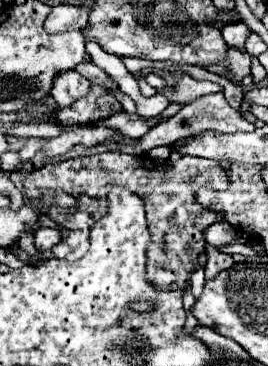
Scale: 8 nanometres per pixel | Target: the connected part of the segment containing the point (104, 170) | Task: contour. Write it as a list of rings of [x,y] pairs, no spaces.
[[[100,153],[92,157],[70,159],[58,165],[46,165],[28,173],[24,177],[24,197],[42,209],[40,199],[48,193],[72,193],[78,199],[76,207],[62,209],[62,207],[48,207],[44,213],[58,223],[62,231],[61,243],[52,248],[55,258],[76,261],[87,253],[90,242],[90,227],[106,215],[106,191],[110,187],[128,187],[132,189],[146,205],[146,221],[152,235],[152,245],[148,247],[148,283],[162,291],[186,289],[190,275],[196,269],[206,267],[206,227],[220,223],[222,213],[202,207],[196,201],[196,191],[204,185],[214,191],[228,189],[228,175],[218,163],[210,159],[196,159],[184,155],[178,161],[154,161],[146,155],[124,155],[124,153]]]

